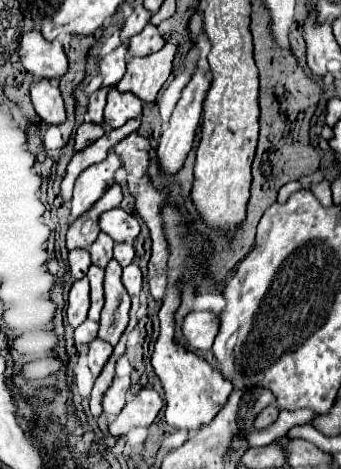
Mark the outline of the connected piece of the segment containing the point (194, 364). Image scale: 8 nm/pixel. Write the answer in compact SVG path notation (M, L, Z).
M172 285L162 303L162 309L158 313L160 335L158 335L154 353L152 353L152 367L164 387L166 423L176 429L186 429L194 433L216 417L216 413L222 409L228 395L232 393L232 383L216 367L208 365L202 357L198 357L196 353L190 353L188 349L180 347L174 341L174 329L176 329L174 315L180 307L180 297L182 297L182 289L178 285Z

